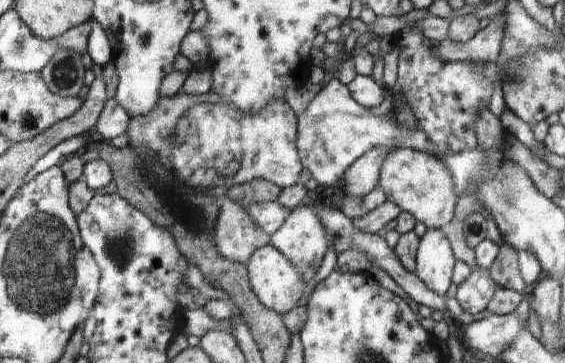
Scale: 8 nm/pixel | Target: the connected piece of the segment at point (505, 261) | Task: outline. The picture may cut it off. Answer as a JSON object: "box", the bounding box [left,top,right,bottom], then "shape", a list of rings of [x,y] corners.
{"box":[488,244,529,294],"shape":[[[508,244],[499,247],[498,257],[488,270],[498,288],[508,288],[519,294],[529,290],[520,269],[520,253]]]}

